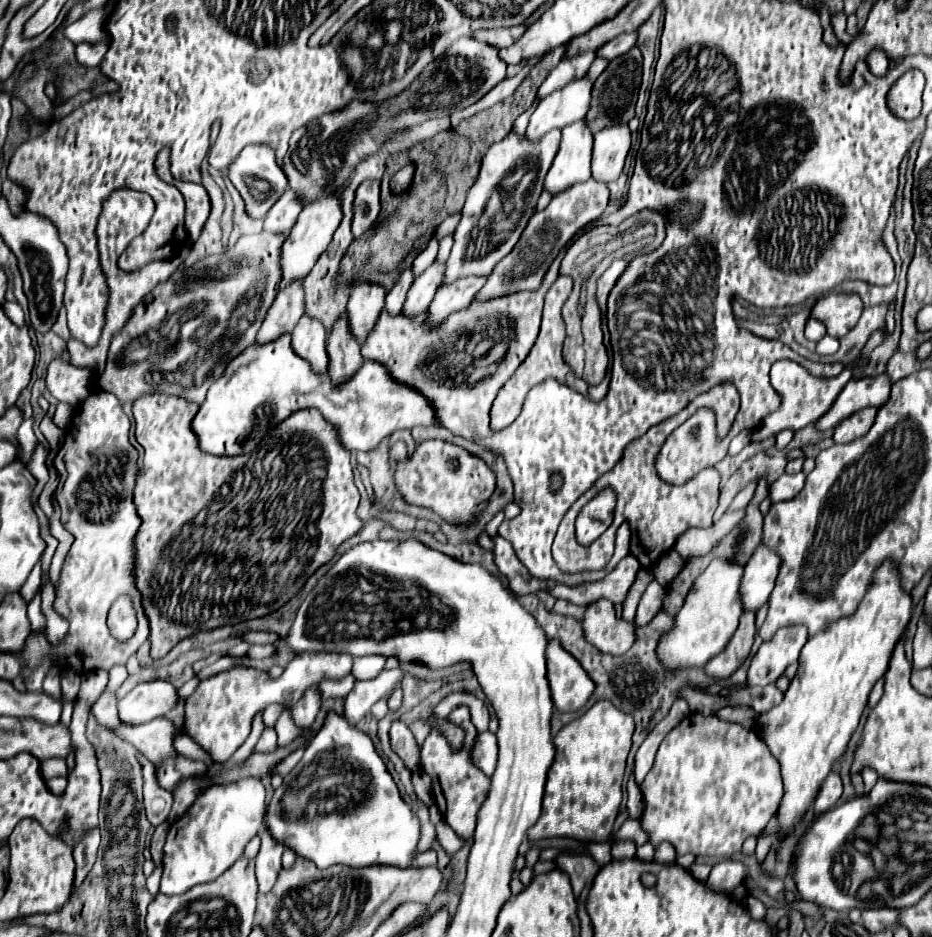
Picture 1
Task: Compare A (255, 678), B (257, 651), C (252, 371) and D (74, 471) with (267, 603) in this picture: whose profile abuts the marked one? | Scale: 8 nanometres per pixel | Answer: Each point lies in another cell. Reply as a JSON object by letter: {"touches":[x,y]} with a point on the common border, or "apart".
{"A":"apart","B":"apart","C":{"touches":[268,433]},"D":{"touches":[135,554]}}

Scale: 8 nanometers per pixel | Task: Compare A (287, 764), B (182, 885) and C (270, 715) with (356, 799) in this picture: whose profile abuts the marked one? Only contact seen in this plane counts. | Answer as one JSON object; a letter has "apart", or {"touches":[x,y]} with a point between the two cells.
{"A":{"touches":[296,764]},"B":{"touches":[263,815]},"C":"apart"}

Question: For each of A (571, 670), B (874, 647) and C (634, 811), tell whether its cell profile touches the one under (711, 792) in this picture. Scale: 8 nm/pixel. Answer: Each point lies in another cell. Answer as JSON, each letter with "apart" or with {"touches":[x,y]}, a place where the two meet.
{"A":"apart","B":{"touches":[777,764]},"C":{"touches":[642,800]}}

